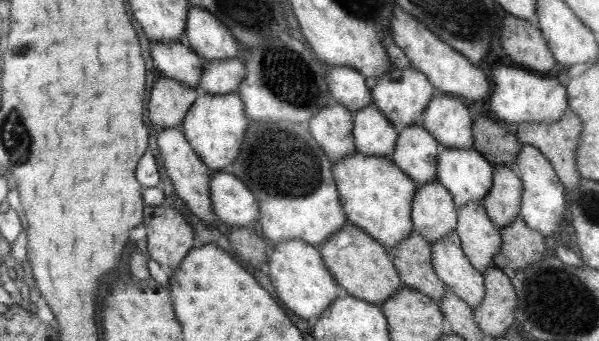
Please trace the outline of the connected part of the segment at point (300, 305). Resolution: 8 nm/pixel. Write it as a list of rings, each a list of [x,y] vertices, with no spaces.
[[[287,240],[279,242],[269,251],[267,268],[269,280],[277,292],[277,298],[299,318],[309,320],[313,314],[320,316],[343,293],[333,276],[322,262],[317,249],[303,240]]]

